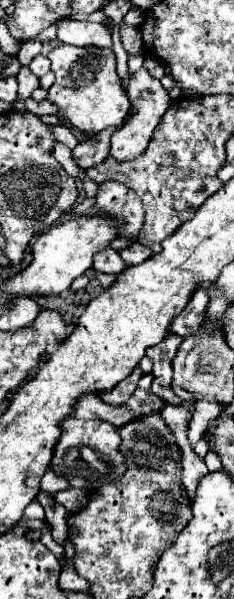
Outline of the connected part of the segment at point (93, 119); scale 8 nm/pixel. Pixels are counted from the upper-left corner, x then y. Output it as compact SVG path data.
M58 45L48 53L52 63L52 71L56 75L54 85L48 89L48 101L60 107L60 115L68 119L68 123L82 133L98 133L104 127L120 127L130 111L130 101L124 95L124 85L116 75L116 55L112 49L104 51L100 47L74 47L74 45Z

